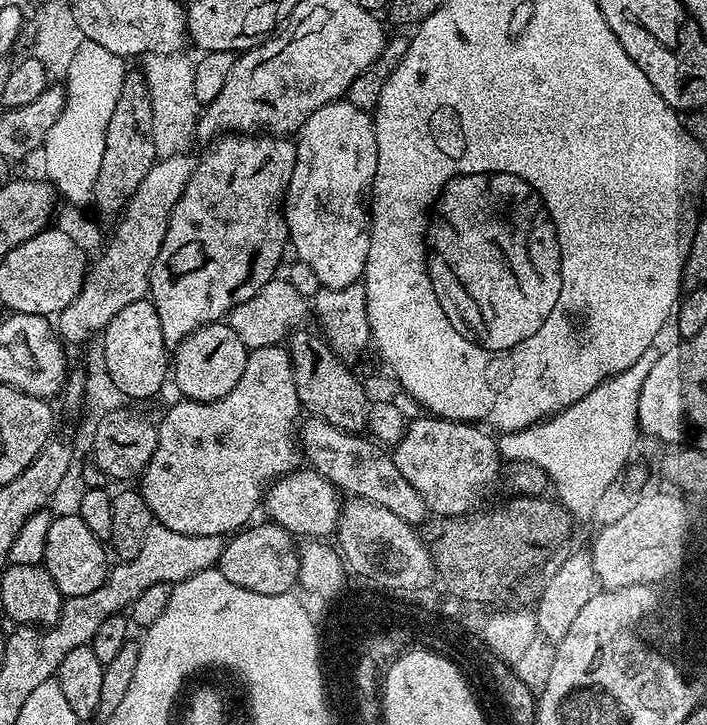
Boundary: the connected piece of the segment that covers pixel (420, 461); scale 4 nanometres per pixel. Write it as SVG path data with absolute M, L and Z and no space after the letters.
M424 414L421 420L416 420L404 429L404 436L394 445L391 458L398 466L398 471L426 502L428 509L437 517L462 516L471 513L480 500L496 484L500 476L500 446L497 437L491 431L483 432L483 427L466 424L459 420L441 420L431 414Z

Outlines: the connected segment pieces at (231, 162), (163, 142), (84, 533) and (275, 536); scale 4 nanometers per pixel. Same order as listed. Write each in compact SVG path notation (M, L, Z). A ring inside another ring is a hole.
M224 134L219 138L213 139L211 143L207 145L208 153L205 154L204 157L199 161L198 159L195 161L192 177L188 179L188 185L184 187L184 192L178 198L178 202L173 206L172 213L170 214L170 218L168 219L168 225L166 226L166 238L162 238L162 250L158 250L158 258L154 262L154 266L152 267L152 282L150 285L150 296L154 301L156 309L158 310L158 318L162 322L162 338L164 339L164 343L169 346L175 346L181 344L183 340L185 340L188 335L191 334L194 330L198 330L202 326L206 326L207 324L215 324L217 322L223 321L225 317L231 313L231 310L234 306L238 306L242 302L246 302L250 298L254 298L254 294L258 294L262 290L262 286L266 286L266 282L270 282L276 275L276 267L280 264L280 259L284 256L284 248L286 252L286 245L289 243L288 238L288 225L284 222L284 213L282 211L284 207L284 198L288 191L288 183L290 182L290 178L294 174L294 162L296 161L296 145L293 143L291 139L277 136L275 134Z
M145 53L140 66L141 73L149 90L152 108L152 140L159 159L179 156L185 153L191 140L195 139L197 122L200 120L202 106L195 97L195 65L184 55L162 55Z
M78 514L60 516L57 520L55 517L49 523L42 564L56 580L64 598L90 594L104 584L110 571L104 547L106 548L105 541L98 539L94 530L90 530L90 526L86 526Z
M271 522L255 524L239 529L225 543L218 565L221 574L229 582L234 582L234 586L254 590L254 594L291 593L292 587L295 589L300 579L300 554L297 541L281 524Z

